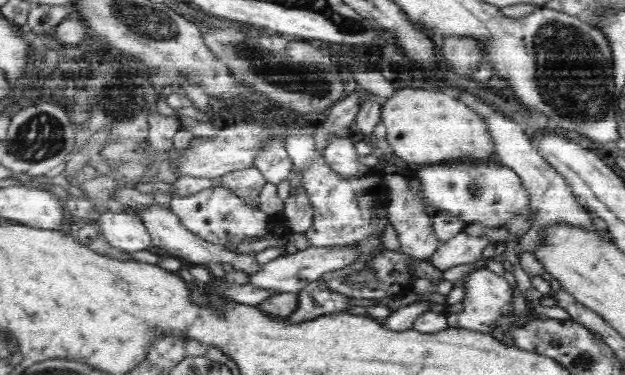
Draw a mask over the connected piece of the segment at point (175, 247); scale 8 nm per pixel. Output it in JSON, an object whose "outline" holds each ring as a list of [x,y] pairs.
{"outline":[[[158,204],[148,211],[139,212],[138,216],[147,226],[149,233],[152,236],[152,244],[165,248],[173,257],[178,257],[180,260],[186,259],[196,265],[206,265],[207,262],[220,262],[221,264],[230,264],[235,270],[241,271],[250,277],[258,275],[264,265],[257,261],[254,254],[239,252],[239,249],[231,250],[227,248],[227,244],[219,244],[218,241],[205,240],[203,237],[190,232],[183,227],[179,218],[171,212],[170,209],[164,209]]]}

